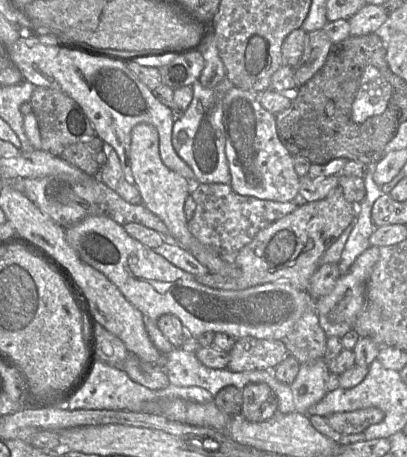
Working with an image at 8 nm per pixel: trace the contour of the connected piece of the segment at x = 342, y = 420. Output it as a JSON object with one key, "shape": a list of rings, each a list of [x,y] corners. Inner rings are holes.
{"shape":[[[367,407],[349,412],[332,413],[325,416],[328,424],[345,435],[362,433],[370,425],[380,423],[384,412],[377,407]]]}

